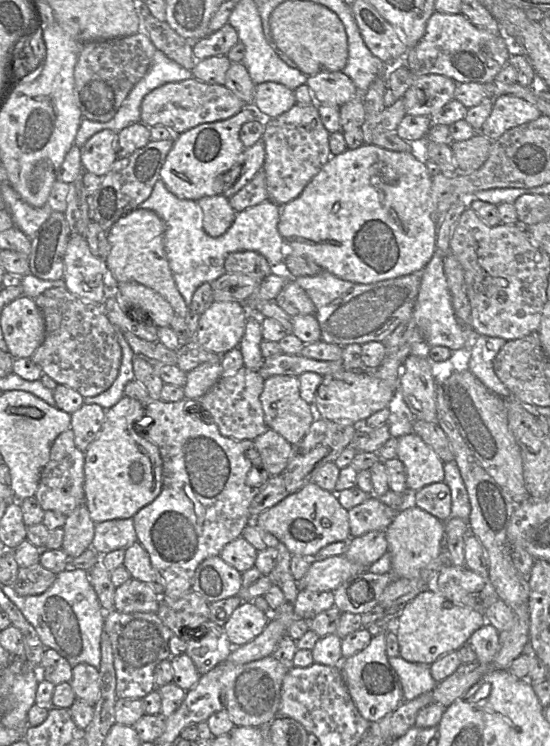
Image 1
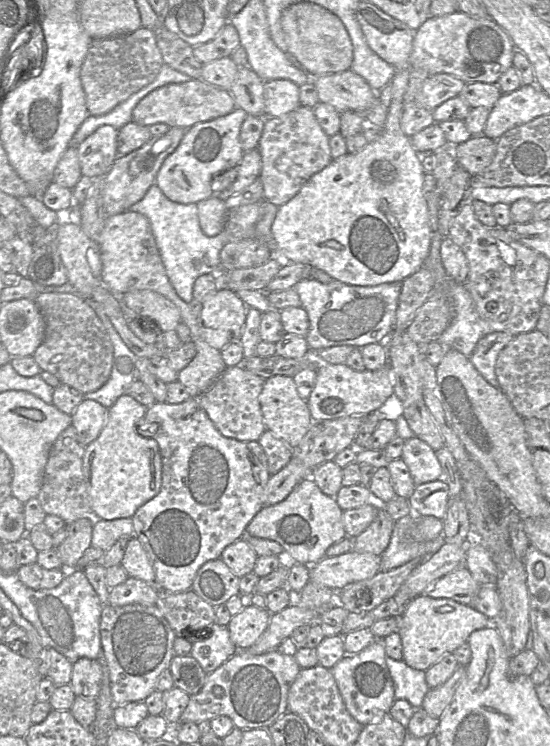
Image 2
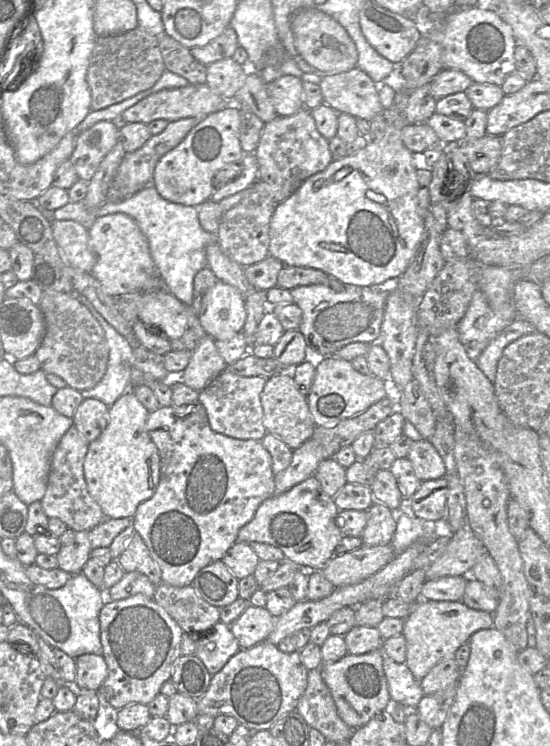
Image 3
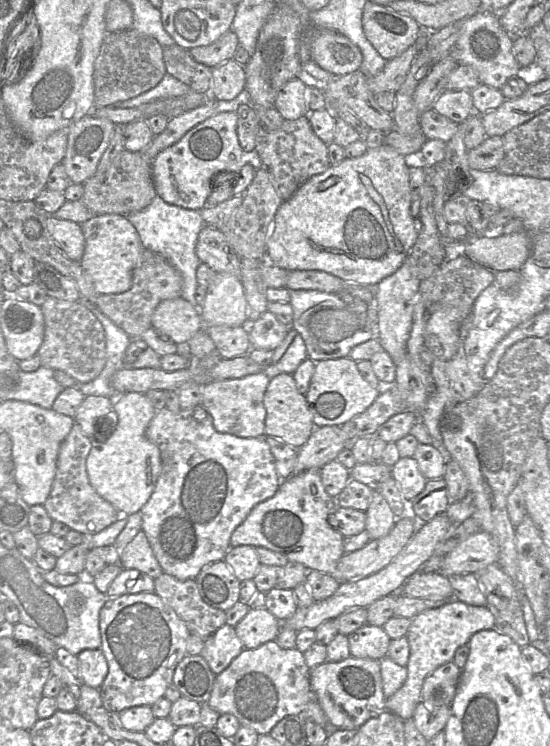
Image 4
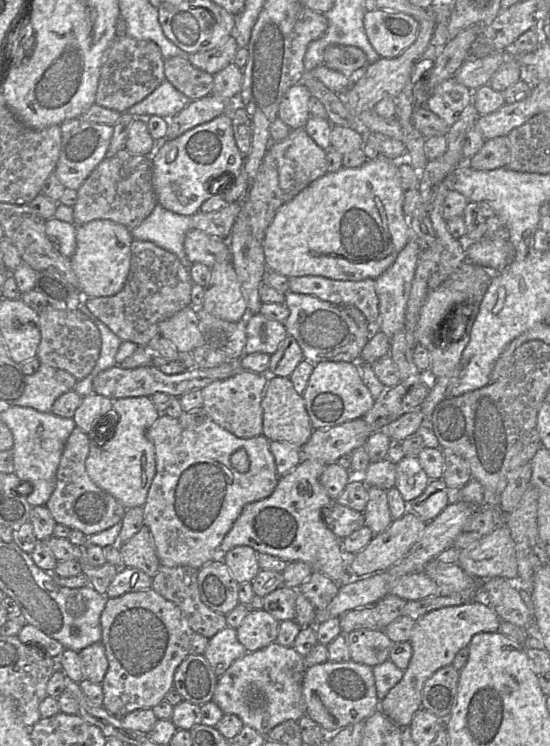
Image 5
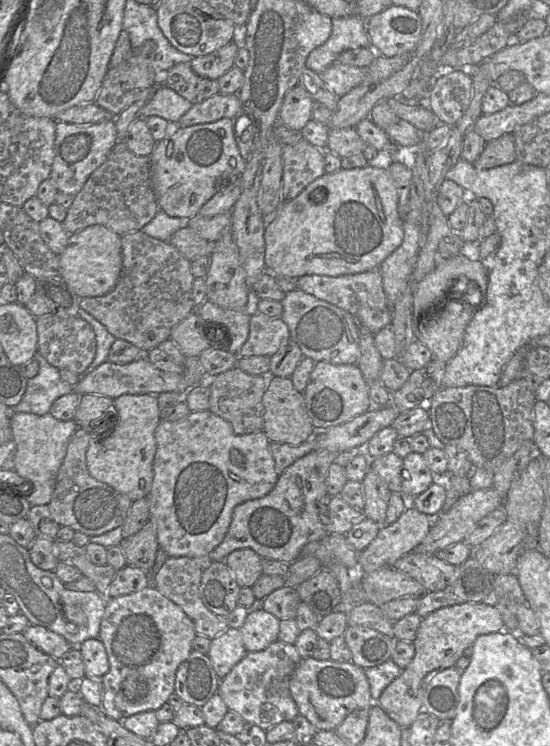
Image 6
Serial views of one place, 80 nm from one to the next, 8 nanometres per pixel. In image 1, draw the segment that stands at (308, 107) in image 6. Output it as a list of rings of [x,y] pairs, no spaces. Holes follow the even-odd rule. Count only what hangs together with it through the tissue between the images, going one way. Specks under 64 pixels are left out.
[[[276,82],[255,85],[253,108],[263,119],[274,119],[296,105],[294,91]]]

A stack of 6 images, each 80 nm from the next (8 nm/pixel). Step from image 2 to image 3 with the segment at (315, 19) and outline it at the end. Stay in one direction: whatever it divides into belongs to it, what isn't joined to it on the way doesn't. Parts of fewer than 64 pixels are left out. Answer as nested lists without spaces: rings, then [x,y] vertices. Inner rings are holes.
[[[297,10],[291,21],[297,53],[323,76],[350,71],[357,66],[358,52],[346,30],[331,16],[316,10]]]

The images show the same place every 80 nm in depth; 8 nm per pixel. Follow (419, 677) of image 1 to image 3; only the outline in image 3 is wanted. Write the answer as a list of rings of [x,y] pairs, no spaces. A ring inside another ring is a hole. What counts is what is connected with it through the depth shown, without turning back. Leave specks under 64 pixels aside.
[[[384,655],[383,670],[386,676],[391,702],[403,705],[408,709],[416,709],[425,695],[406,663],[396,663]]]

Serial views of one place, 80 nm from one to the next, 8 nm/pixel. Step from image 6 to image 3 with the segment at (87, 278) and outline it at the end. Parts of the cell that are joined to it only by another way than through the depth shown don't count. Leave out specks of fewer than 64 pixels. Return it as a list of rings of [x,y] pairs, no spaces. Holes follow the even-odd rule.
[[[123,213],[97,217],[88,228],[95,264],[90,272],[110,296],[166,290],[165,282],[153,261],[149,244],[136,221]]]

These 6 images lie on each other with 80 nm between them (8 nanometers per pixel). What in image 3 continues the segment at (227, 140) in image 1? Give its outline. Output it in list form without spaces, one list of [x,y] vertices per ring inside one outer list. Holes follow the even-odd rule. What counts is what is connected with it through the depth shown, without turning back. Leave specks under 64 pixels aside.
[[[228,103],[223,109],[213,112],[193,127],[186,137],[157,162],[152,185],[159,195],[173,203],[198,207],[210,199],[215,183],[222,181],[225,166],[239,165],[244,151],[240,140],[240,111],[236,103]]]

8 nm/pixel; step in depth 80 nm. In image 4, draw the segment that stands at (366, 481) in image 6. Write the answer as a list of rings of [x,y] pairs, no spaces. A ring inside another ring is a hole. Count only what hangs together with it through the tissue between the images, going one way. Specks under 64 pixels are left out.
[[[378,490],[373,492],[371,503],[365,511],[365,515],[365,530],[370,539],[386,536],[397,520],[386,499]]]

